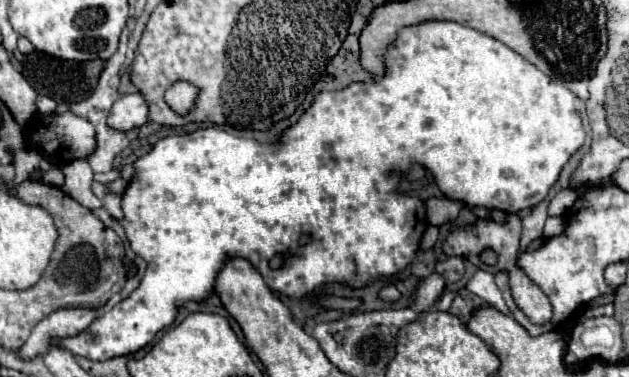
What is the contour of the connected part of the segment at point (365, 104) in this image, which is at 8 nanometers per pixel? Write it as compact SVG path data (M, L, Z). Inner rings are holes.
M428 20L428 22L420 22L420 24L412 24L412 26L404 26L394 42L386 48L384 54L384 66L386 66L386 74L370 80L370 82L356 82L350 84L348 88L336 90L336 92L318 92L314 96L312 106L298 118L298 122L290 128L286 128L280 138L276 142L268 142L268 144L260 144L254 138L247 138L244 134L244 129L234 128L228 125L212 124L208 128L198 128L190 134L184 136L166 136L162 140L158 140L152 150L148 154L144 154L142 158L138 158L134 162L134 176L130 180L130 184L126 186L124 194L122 194L122 210L124 210L124 218L120 220L126 238L130 242L130 248L148 262L146 274L140 282L140 286L122 302L118 302L112 310L104 312L102 318L94 320L90 330L74 336L74 338L64 338L58 340L66 350L70 350L76 356L84 356L88 360L110 360L116 356L128 356L134 354L142 348L146 348L154 336L170 326L178 314L178 302L190 302L190 300L204 300L214 292L214 282L218 272L222 270L222 266L228 262L228 258L246 258L264 278L264 282L268 284L270 290L286 294L288 298L304 298L308 294L312 294L318 286L328 286L334 282L340 284L348 284L350 288L362 288L368 286L370 282L374 282L380 276L394 276L400 270L404 270L416 256L418 248L420 248L420 240L422 234L428 226L426 214L424 214L424 202L406 194L398 194L392 196L392 188L398 188L400 181L405 177L405 174L410 170L414 164L424 167L430 172L438 188L452 200L464 202L468 208L496 208L502 210L506 214L516 214L520 210L532 208L538 202L542 202L548 194L548 190L552 188L552 184L558 180L558 174L562 170L562 166L568 162L568 158L584 144L584 128L582 128L582 118L576 110L576 96L556 84L552 78L548 78L546 74L542 74L536 66L532 66L530 62L526 62L520 54L516 54L514 50L510 50L506 44L456 22L448 22L448 20ZM302 234L310 236L308 244L298 244L298 238ZM274 254L284 254L284 262L278 270L272 270L268 264L274 258Z

